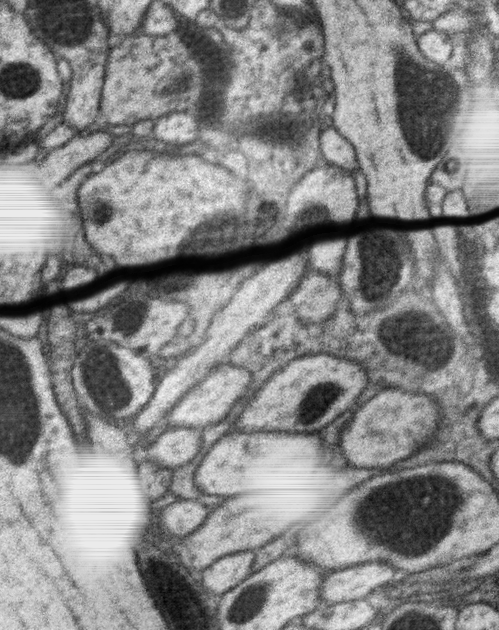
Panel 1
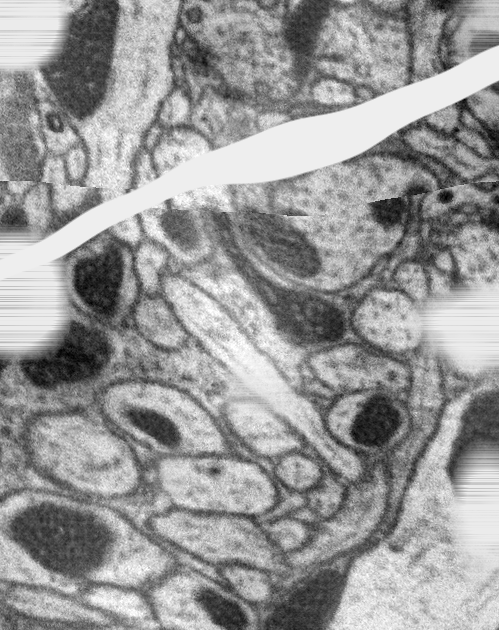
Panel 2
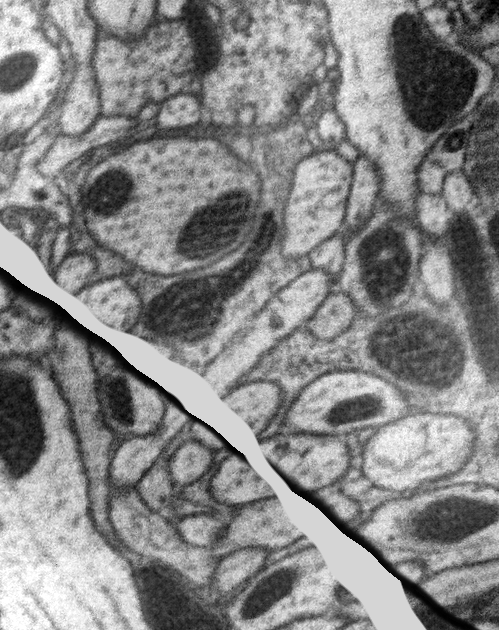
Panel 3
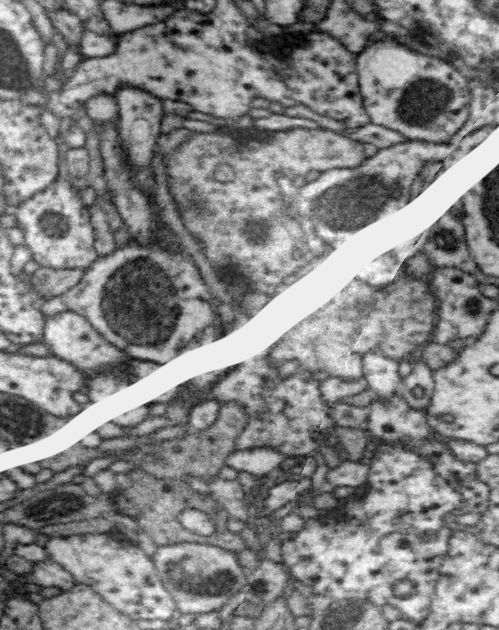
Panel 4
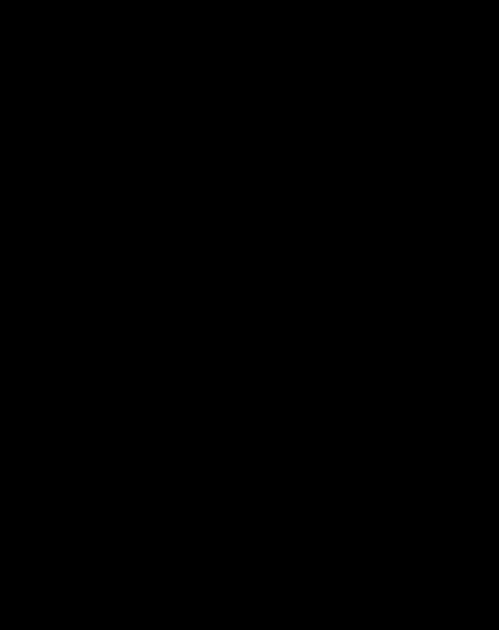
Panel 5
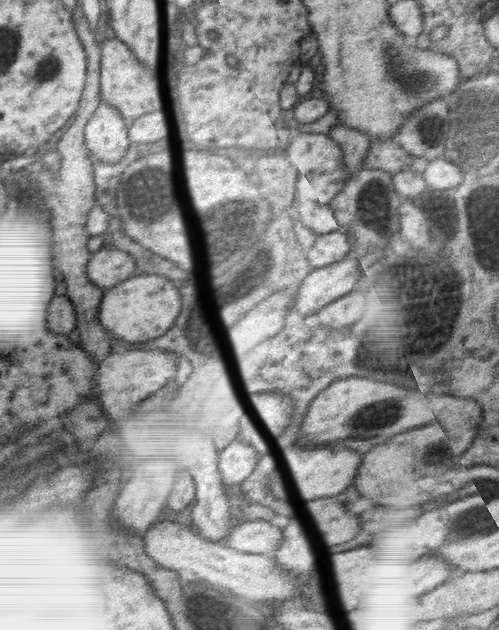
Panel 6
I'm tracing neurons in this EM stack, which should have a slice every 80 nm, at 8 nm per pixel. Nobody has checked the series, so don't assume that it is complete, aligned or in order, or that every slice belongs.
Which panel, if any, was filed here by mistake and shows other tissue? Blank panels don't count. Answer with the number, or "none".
4

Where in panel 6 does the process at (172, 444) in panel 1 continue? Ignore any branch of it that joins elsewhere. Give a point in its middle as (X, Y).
(239, 460)

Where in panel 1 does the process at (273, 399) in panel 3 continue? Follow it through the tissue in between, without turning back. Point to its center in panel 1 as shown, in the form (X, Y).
(212, 401)

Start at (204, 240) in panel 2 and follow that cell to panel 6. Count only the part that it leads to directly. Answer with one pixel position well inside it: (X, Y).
(315, 172)

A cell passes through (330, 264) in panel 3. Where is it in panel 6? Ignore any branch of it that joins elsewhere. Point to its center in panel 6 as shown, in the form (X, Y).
(331, 248)

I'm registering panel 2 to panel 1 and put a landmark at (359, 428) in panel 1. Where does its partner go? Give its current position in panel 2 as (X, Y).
(127, 455)

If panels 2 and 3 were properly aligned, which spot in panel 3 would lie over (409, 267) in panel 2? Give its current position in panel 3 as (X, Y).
(75, 262)

